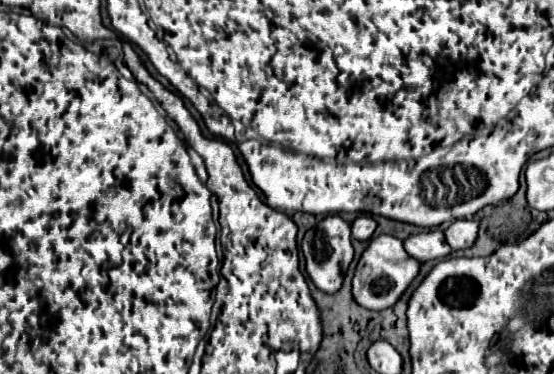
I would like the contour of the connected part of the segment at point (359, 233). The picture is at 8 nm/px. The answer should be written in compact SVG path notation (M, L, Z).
M359 216L351 224L351 234L355 240L371 240L375 228L377 228L377 222L371 216Z

